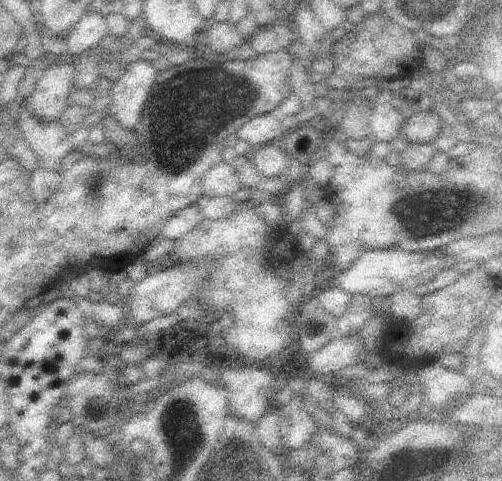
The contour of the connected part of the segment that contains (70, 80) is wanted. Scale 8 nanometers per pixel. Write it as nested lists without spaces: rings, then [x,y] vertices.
[[[61,62],[55,65],[45,65],[45,67],[39,67],[38,74],[34,94],[25,100],[33,111],[35,111],[37,119],[41,119],[41,121],[45,121],[45,119],[47,121],[58,121],[69,108],[68,98],[74,91],[77,83],[77,64],[71,63],[68,65]]]

